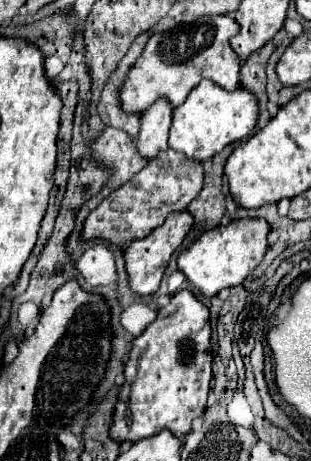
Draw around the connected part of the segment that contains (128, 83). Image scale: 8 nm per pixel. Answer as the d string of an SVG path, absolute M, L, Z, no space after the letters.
M203 16L195 22L179 24L173 30L153 34L145 46L145 52L135 62L121 88L123 110L143 112L161 96L167 96L173 106L179 106L205 78L213 80L225 90L235 90L239 86L241 58L235 54L229 40L237 32L239 24L231 16Z

